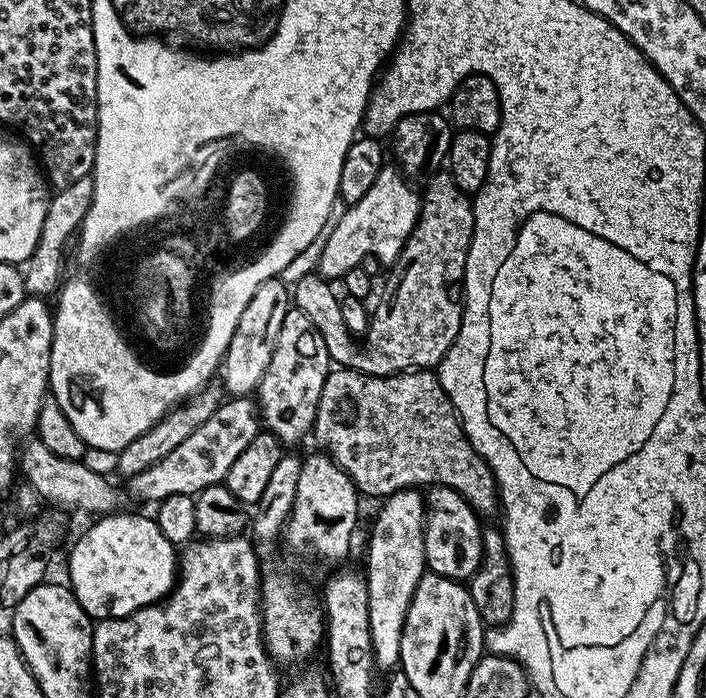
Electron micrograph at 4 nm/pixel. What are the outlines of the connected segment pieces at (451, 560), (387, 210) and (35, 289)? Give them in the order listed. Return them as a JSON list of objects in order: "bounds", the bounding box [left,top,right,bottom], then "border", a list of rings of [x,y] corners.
[{"bounds":[424,484,482,582],"border":[[[437,484],[424,496],[424,540],[427,571],[461,582],[471,581],[482,562],[481,517],[454,490]]]},{"bounds":[317,167,421,280],"border":[[[381,167],[378,178],[374,178],[374,186],[366,190],[365,196],[356,204],[347,205],[343,209],[345,212],[335,217],[321,243],[317,273],[327,280],[343,279],[350,269],[361,265],[366,255],[374,255],[381,265],[391,266],[420,217],[421,193],[411,187],[415,188],[399,168]]]},{"bounds":[24,176,94,298],"border":[[[91,176],[78,178],[70,186],[59,189],[49,199],[46,218],[42,221],[42,234],[34,246],[32,253],[28,255],[24,273],[24,290],[28,296],[48,298],[59,293],[62,287],[60,271],[64,268],[64,247],[68,239],[75,237],[80,231],[80,224],[86,218],[86,210],[90,210],[90,202],[94,198],[94,182]]]}]

